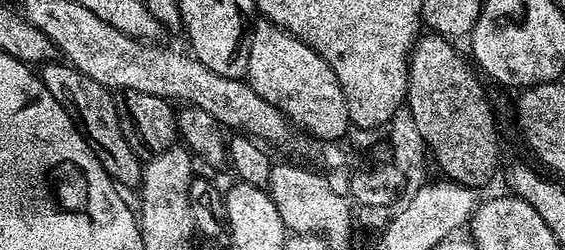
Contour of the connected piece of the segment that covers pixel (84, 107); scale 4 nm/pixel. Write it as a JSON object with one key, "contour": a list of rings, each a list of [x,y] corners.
{"contour":[[[47,62],[41,66],[40,76],[52,97],[69,109],[70,117],[84,135],[88,147],[92,147],[96,159],[100,159],[104,171],[108,171],[114,184],[126,191],[137,190],[142,183],[144,161],[128,143],[128,139],[124,139],[124,131],[120,131],[113,92],[68,63]]]}

